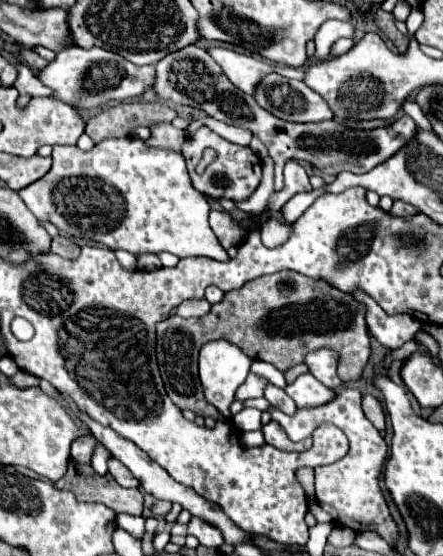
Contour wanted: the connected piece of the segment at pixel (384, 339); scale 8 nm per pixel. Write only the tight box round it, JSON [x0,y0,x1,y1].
[353,289,421,349]

